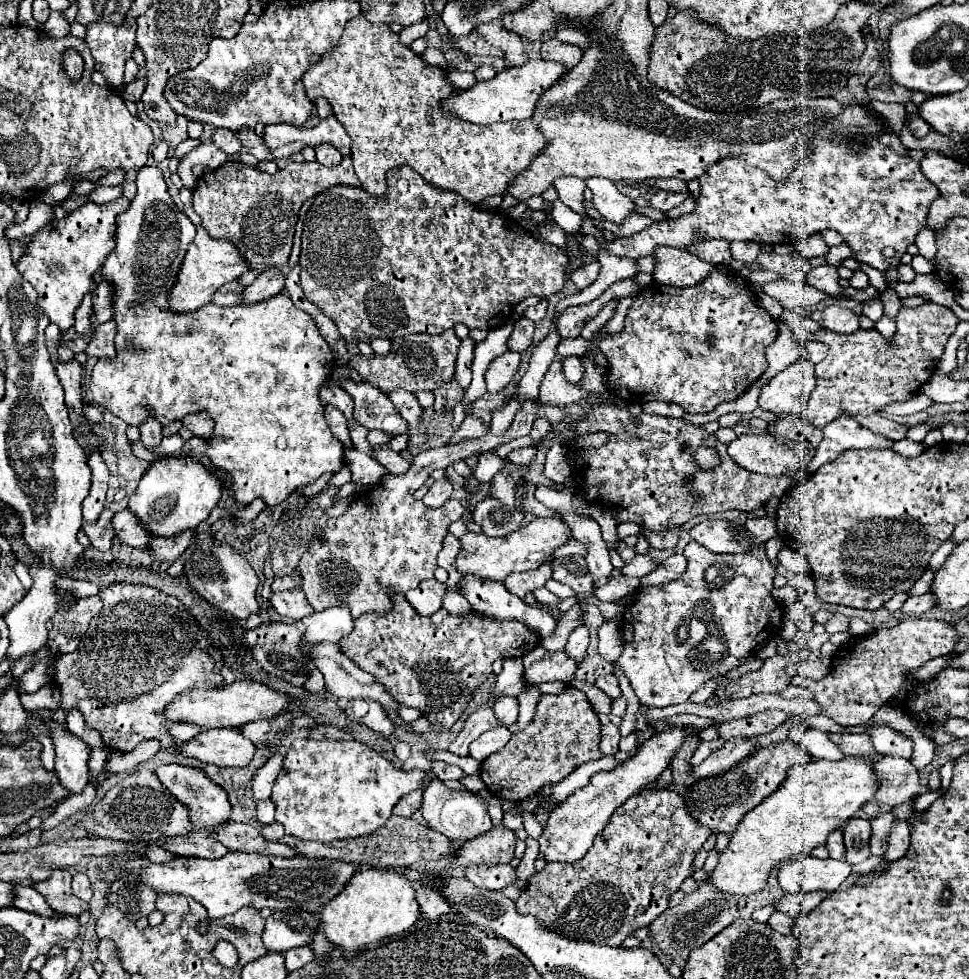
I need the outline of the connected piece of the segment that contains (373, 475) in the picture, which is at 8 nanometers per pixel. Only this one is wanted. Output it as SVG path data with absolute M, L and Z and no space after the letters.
M350 450L344 452L344 462L348 462L348 468L352 472L352 481L358 486L357 493L365 493L365 491L374 488L378 483L378 478L382 478L387 471L386 469L374 462L368 454L362 454L358 450Z

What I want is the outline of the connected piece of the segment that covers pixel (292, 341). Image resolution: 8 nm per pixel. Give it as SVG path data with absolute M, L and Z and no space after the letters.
M148 164L142 170L136 172L136 198L132 200L132 208L128 208L126 212L118 214L116 218L116 248L114 252L106 258L106 262L102 264L102 280L108 282L110 286L114 286L114 322L116 322L116 356L114 358L104 358L98 360L96 366L92 368L92 376L90 376L90 390L92 390L92 402L110 410L114 416L122 418L128 426L138 426L144 420L148 420L150 416L154 416L162 426L174 422L174 420L182 420L186 414L190 412L200 412L206 410L212 420L216 422L214 426L214 436L208 440L209 447L206 456L210 458L210 462L218 468L224 470L224 474L228 476L230 484L232 484L232 492L234 492L234 500L248 506L254 498L262 498L266 506L276 506L280 502L284 502L296 488L310 484L314 480L318 480L322 474L326 472L338 472L342 466L342 452L344 446L342 442L330 432L326 420L324 420L324 404L318 398L320 388L328 382L330 372L332 372L332 350L328 346L328 342L322 338L314 318L310 314L306 314L304 310L296 308L292 304L292 300L286 294L278 294L272 296L264 302L256 302L256 304L238 304L238 306L218 306L214 304L214 310L194 310L190 314L174 314L170 310L168 304L168 296L170 290L174 288L178 270L182 266L182 258L186 254L188 244L194 240L196 228L194 224L188 220L188 216L178 210L178 206L174 204L174 200L168 194L168 186L164 182L164 176L158 166Z

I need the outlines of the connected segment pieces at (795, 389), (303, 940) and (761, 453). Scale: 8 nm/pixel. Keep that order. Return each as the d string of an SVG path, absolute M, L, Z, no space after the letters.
M796 360L780 374L776 374L764 388L758 398L758 406L762 410L772 412L774 416L782 418L786 414L798 416L816 386L814 364L806 360Z
M304 910L272 912L266 918L262 940L270 952L286 952L296 946L310 944L320 920Z
M740 434L728 444L728 454L738 466L770 476L804 470L812 458L808 450L792 450L778 444L770 434Z

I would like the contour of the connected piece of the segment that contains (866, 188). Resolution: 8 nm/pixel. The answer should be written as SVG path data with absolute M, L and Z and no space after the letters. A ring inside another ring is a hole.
M846 106L844 112L834 118L826 128L814 136L814 152L794 166L786 180L776 182L764 170L748 166L740 158L726 158L716 162L700 180L700 198L692 214L676 220L654 222L642 232L630 238L616 238L614 242L602 240L602 248L616 256L642 258L654 254L656 246L686 248L700 240L752 240L758 244L796 244L810 234L818 234L826 228L836 230L844 236L844 242L854 250L858 262L870 264L872 268L886 272L890 266L900 266L900 258L906 248L914 244L916 234L926 228L926 214L932 200L938 198L938 188L922 174L920 164L908 156L908 148L902 146L894 132L882 132L880 118L862 106ZM884 248L892 248L894 256L884 256Z

